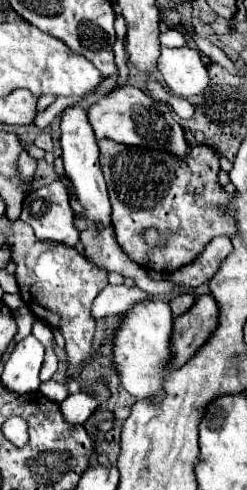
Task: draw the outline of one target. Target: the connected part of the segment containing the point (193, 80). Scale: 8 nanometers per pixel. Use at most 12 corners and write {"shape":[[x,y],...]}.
{"shape":[[161,49],[159,73],[177,97],[205,91],[199,51]]}

